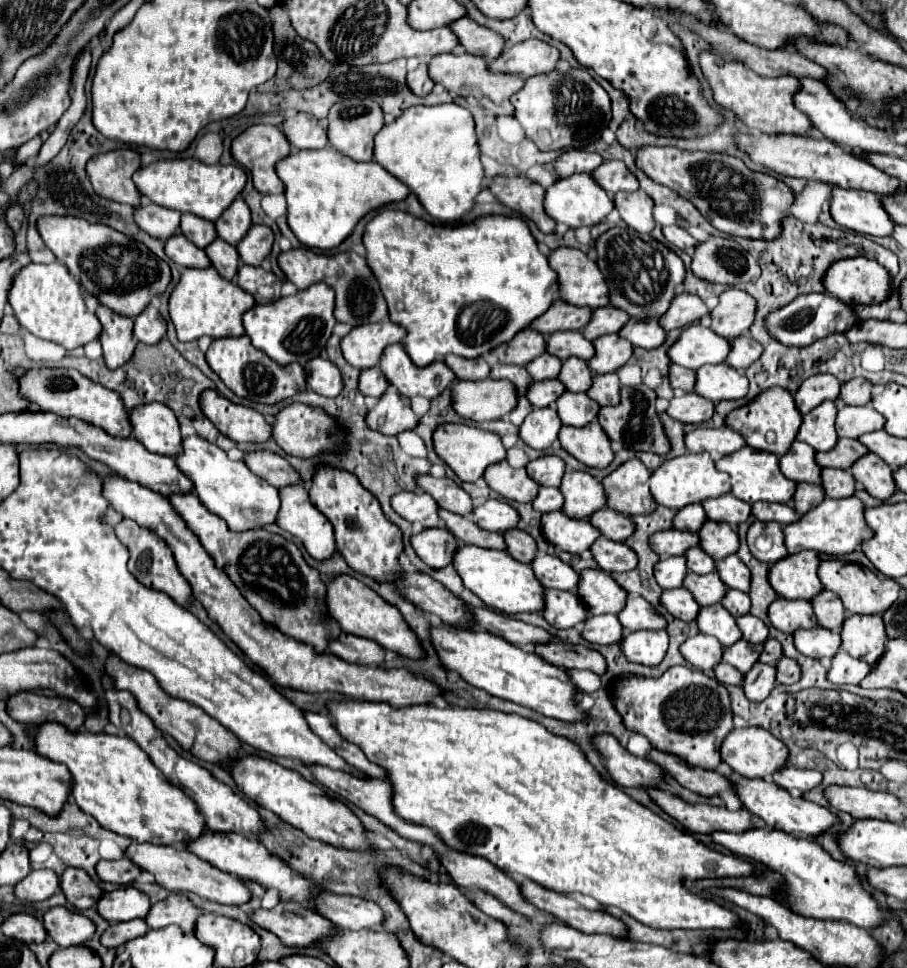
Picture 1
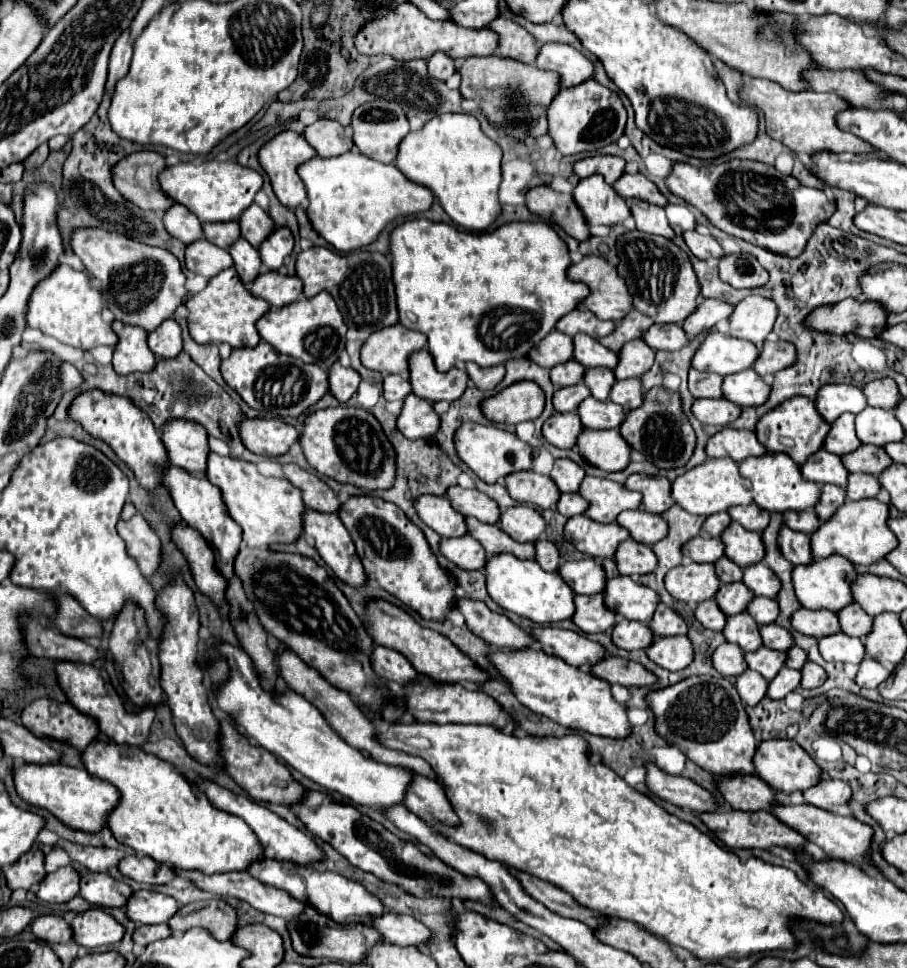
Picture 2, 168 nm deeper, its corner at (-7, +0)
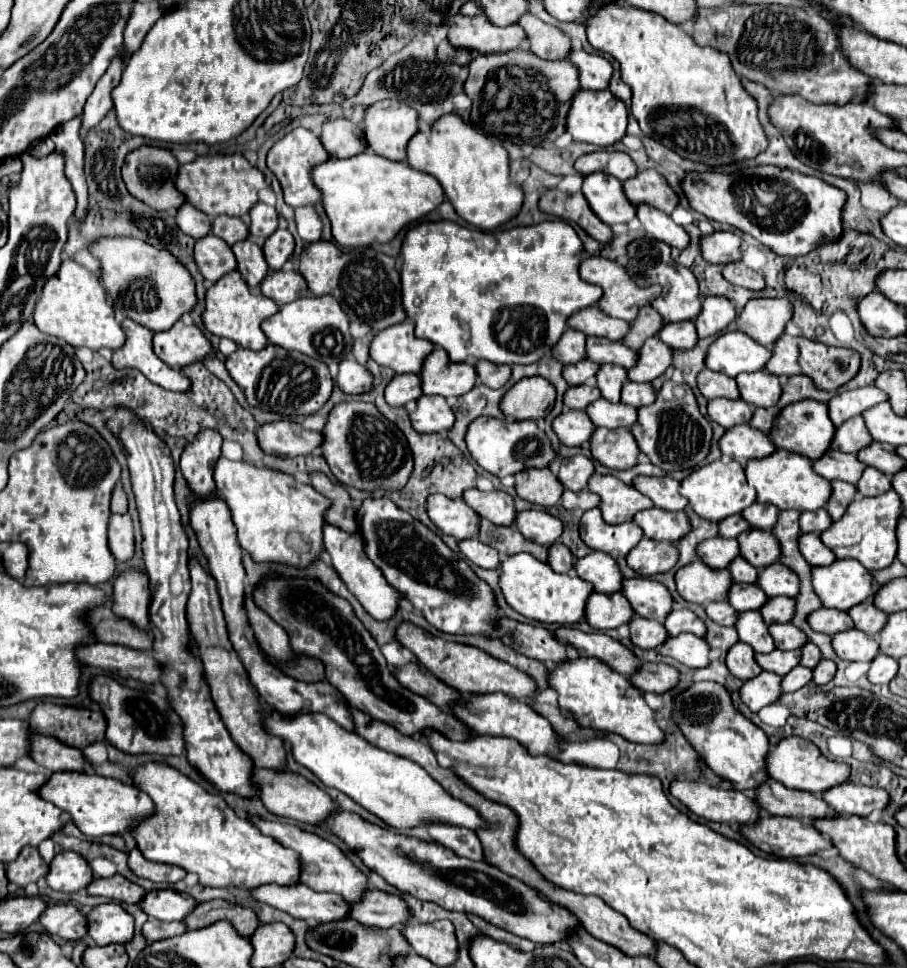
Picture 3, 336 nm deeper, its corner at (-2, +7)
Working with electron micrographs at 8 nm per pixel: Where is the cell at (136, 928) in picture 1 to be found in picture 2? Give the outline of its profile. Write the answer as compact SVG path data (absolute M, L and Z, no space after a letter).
M145 925L145 927L137 927L133 933L133 941L139 945L149 945L153 941L159 939L167 939L171 935L171 927L169 925Z

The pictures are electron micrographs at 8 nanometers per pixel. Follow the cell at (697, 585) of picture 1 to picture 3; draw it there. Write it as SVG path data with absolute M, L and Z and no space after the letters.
M732 584L732 590L728 590L728 602L736 612L746 612L746 610L758 610L764 602L768 600L766 594L762 594L762 590L752 584Z

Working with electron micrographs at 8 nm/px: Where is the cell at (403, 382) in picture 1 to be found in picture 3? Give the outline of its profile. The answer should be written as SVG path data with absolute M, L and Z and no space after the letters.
M440 348L428 354L420 372L422 392L440 394L444 398L466 394L468 390L472 390L474 378L476 378L474 366L464 362L450 362L448 354Z

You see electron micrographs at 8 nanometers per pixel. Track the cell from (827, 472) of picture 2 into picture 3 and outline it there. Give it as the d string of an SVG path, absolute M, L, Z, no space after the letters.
M828 450L822 458L812 462L812 468L816 474L824 476L826 480L844 480L850 484L856 484L860 474L864 472L866 464L856 460L856 454L844 454L838 450Z

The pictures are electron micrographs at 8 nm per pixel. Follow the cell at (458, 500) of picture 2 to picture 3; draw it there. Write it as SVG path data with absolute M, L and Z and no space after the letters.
M466 490L462 494L462 500L482 518L488 518L492 524L500 526L510 526L514 522L516 510L514 510L514 500L506 492L480 492L480 490Z

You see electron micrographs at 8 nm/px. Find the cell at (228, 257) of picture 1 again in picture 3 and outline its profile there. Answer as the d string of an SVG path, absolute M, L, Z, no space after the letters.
M246 238L244 242L236 242L236 246L232 246L232 252L238 262L238 272L250 288L256 288L268 274L268 264L264 260L262 248Z

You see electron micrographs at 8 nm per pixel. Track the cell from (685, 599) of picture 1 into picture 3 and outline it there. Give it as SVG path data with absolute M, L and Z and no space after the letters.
M710 602L708 606L704 606L706 614L710 620L714 620L720 626L734 626L738 612L732 610L732 606L728 602Z

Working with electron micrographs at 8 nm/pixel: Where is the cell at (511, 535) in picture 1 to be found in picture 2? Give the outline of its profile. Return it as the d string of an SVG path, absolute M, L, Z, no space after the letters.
M541 539L537 541L537 563L545 569L545 571L559 571L559 565L561 565L561 559L559 559L559 549L555 543L547 541L547 539Z

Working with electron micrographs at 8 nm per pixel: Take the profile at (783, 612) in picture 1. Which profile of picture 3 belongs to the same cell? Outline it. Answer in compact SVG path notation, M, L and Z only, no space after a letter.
M836 608L814 610L814 614L808 616L808 624L812 626L812 630L824 632L824 634L830 634L830 636L854 626L850 616L846 612L842 612L842 610L836 610Z

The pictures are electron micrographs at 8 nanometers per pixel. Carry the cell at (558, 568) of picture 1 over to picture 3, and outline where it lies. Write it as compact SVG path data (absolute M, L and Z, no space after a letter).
M590 552L584 558L578 558L574 562L574 574L582 580L588 580L596 592L614 594L620 590L622 574L616 566L616 562L604 554L604 552Z

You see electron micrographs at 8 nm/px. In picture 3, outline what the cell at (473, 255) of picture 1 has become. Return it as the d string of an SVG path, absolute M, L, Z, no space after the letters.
M450 220L420 222L412 226L402 242L402 306L414 320L416 336L430 340L448 352L452 362L468 358L494 364L532 364L550 352L566 330L566 318L576 310L600 300L602 290L578 276L582 242L564 220L546 220L534 226L516 226L502 232L482 232Z

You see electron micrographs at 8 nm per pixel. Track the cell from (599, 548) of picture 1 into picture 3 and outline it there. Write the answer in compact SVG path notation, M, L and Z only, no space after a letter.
M642 538L626 556L628 566L640 576L654 576L658 572L668 572L678 560L678 552L668 542L656 542Z

